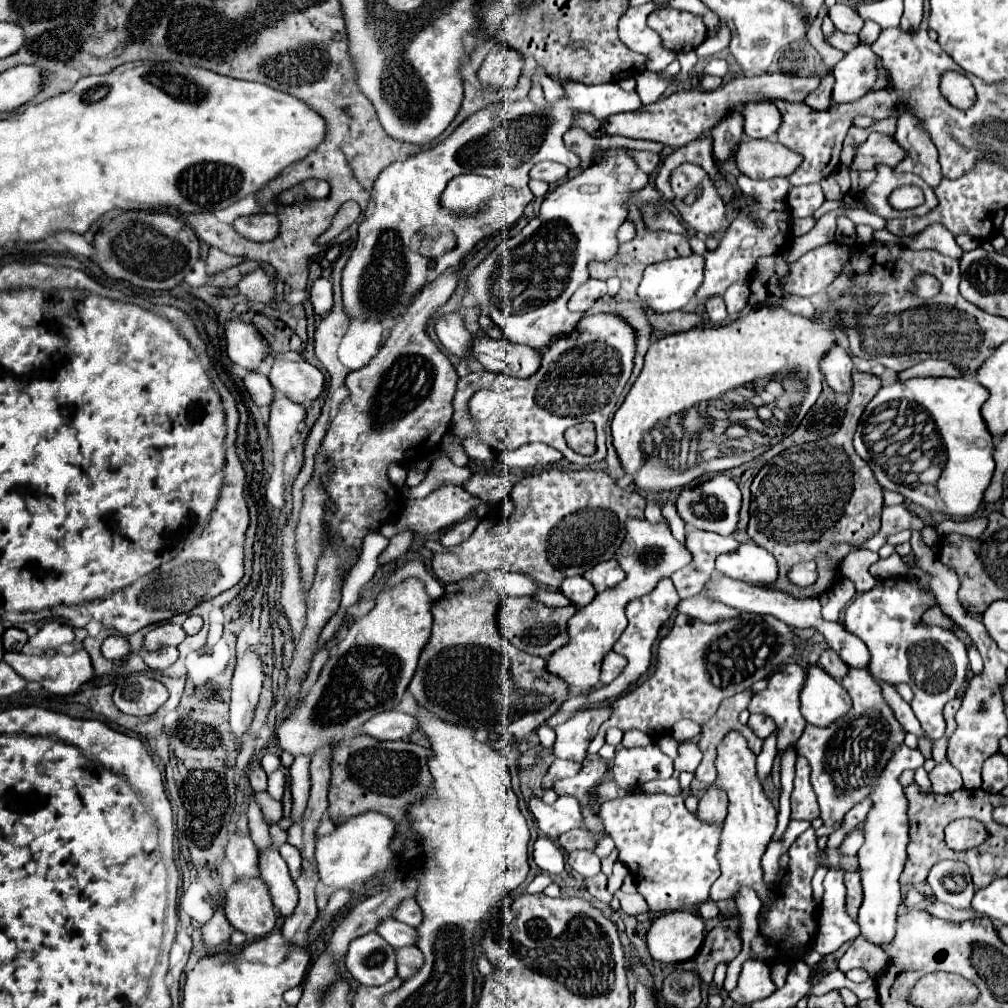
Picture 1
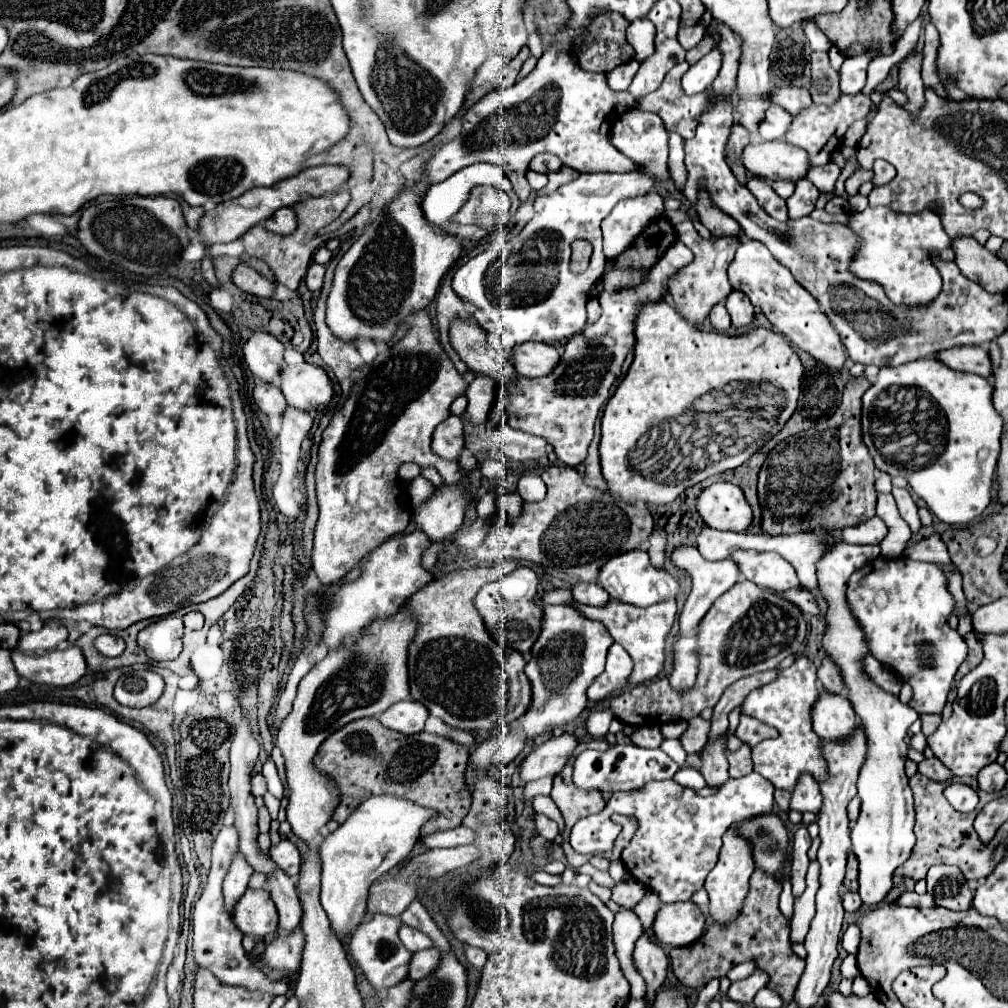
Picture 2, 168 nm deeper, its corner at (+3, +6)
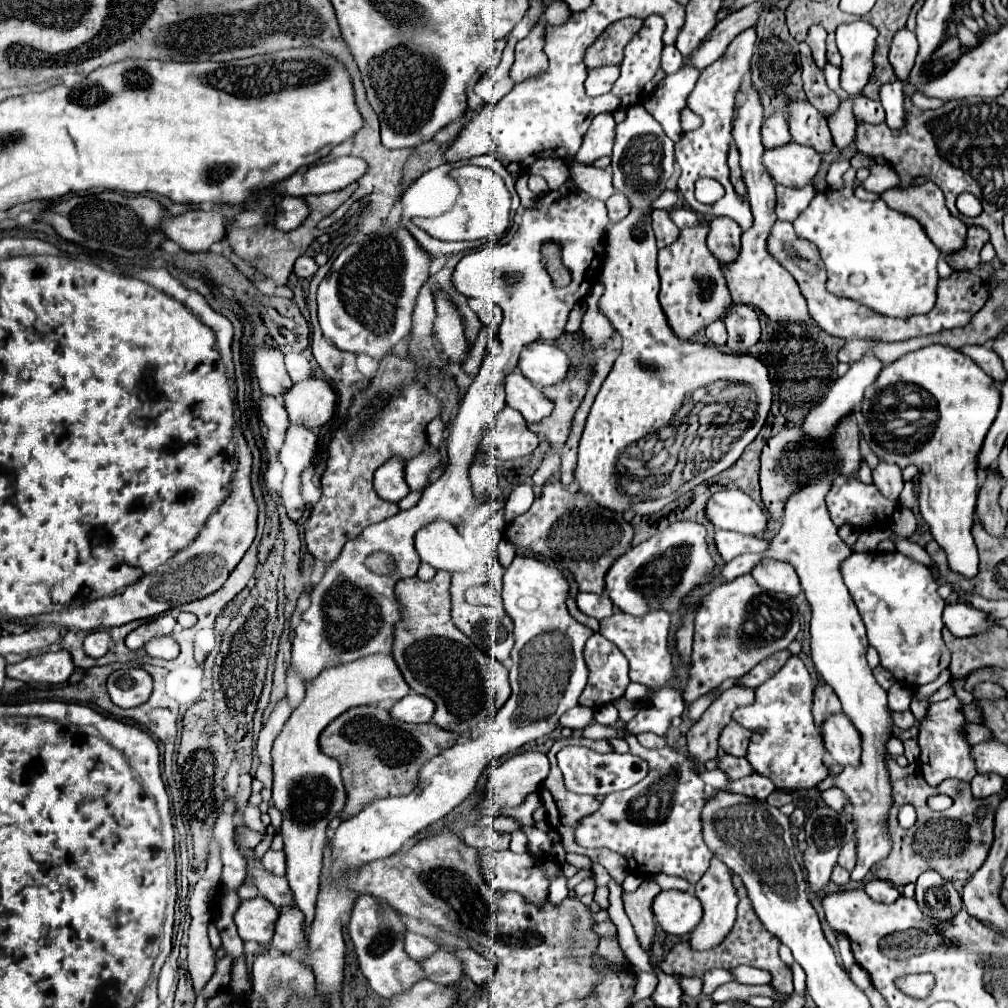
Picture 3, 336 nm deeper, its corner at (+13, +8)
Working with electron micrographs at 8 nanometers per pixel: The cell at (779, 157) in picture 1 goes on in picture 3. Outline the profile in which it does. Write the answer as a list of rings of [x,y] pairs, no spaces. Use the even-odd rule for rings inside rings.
[[[796,142],[784,144],[782,148],[766,150],[762,162],[778,184],[790,188],[802,188],[806,184],[812,184],[812,178],[820,168],[818,152]]]

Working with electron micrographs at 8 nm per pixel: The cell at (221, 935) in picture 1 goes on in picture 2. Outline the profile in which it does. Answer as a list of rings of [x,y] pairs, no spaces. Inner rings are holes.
[[[234,826],[222,828],[220,834],[214,840],[212,846],[212,868],[208,874],[208,884],[196,902],[192,910],[192,924],[194,924],[194,936],[192,936],[192,950],[194,950],[194,960],[200,968],[210,970],[222,984],[230,986],[244,986],[248,990],[259,990],[280,996],[288,992],[288,984],[283,981],[271,981],[259,969],[250,962],[250,956],[246,956],[242,948],[242,932],[234,926],[230,914],[224,910],[224,898],[222,898],[222,882],[224,876],[228,874],[230,862],[238,850],[238,832]]]

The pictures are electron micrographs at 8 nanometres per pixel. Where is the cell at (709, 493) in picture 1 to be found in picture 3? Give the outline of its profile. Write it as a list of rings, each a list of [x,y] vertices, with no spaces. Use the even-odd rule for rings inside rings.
[[[720,490],[706,502],[706,518],[722,530],[760,534],[766,528],[766,512],[742,490]]]

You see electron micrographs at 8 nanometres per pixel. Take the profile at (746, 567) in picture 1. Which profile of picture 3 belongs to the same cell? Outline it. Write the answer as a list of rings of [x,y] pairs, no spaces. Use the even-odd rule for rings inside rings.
[[[766,558],[766,560],[762,560],[762,564],[758,564],[758,568],[752,568],[750,574],[766,590],[784,592],[786,596],[798,596],[802,592],[800,580],[798,580],[794,568],[786,562]]]

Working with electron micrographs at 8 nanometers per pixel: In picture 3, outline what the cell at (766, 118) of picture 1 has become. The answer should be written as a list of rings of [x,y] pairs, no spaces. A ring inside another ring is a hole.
[[[774,112],[762,124],[762,144],[766,148],[776,148],[776,146],[782,146],[786,142],[790,142],[786,118],[782,112]]]

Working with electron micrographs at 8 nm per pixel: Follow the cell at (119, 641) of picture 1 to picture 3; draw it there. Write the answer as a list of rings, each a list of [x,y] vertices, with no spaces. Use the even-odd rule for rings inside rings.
[[[102,630],[90,632],[84,640],[84,652],[92,658],[100,658],[110,650],[110,644],[112,644],[112,640],[110,640],[108,632],[102,632]]]

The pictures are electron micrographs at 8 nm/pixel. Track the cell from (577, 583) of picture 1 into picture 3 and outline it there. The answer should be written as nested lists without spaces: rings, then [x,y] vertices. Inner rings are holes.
[[[578,592],[576,602],[578,602],[578,608],[580,608],[584,614],[588,614],[588,616],[592,616],[592,618],[596,618],[596,620],[608,618],[608,616],[612,616],[612,612],[614,612],[614,604],[610,602],[610,598],[608,598],[606,594],[598,596],[598,594]]]

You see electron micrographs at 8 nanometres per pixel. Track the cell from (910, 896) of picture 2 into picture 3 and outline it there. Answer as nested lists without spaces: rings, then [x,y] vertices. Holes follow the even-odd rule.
[[[874,880],[866,884],[864,890],[868,892],[870,898],[874,898],[876,902],[884,902],[884,904],[892,904],[894,898],[900,898],[900,892],[890,882],[884,882],[884,880]]]

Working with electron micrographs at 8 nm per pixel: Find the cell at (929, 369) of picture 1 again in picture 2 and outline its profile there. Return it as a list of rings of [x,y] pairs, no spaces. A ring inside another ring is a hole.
[[[956,346],[938,354],[940,362],[954,370],[976,372],[980,376],[992,376],[992,360],[982,346]]]

